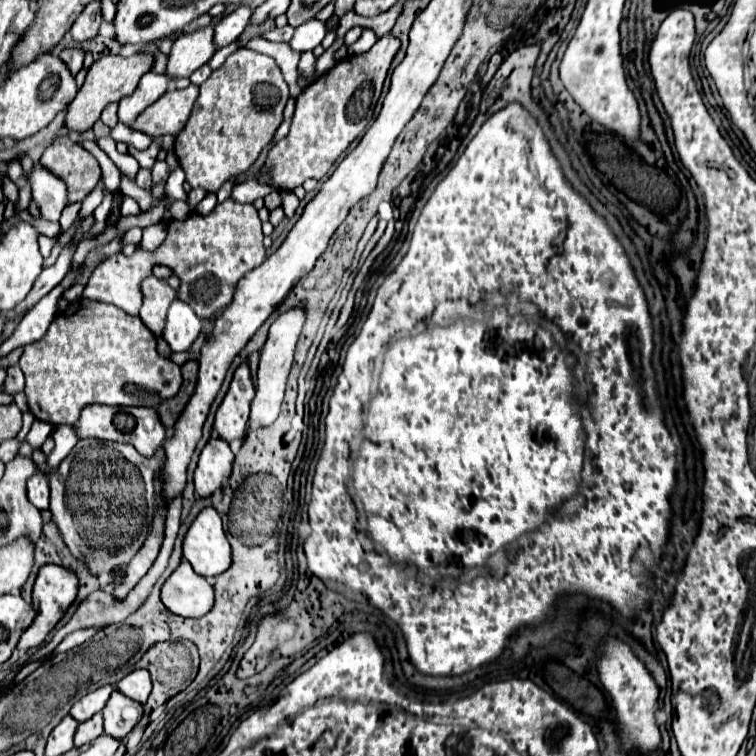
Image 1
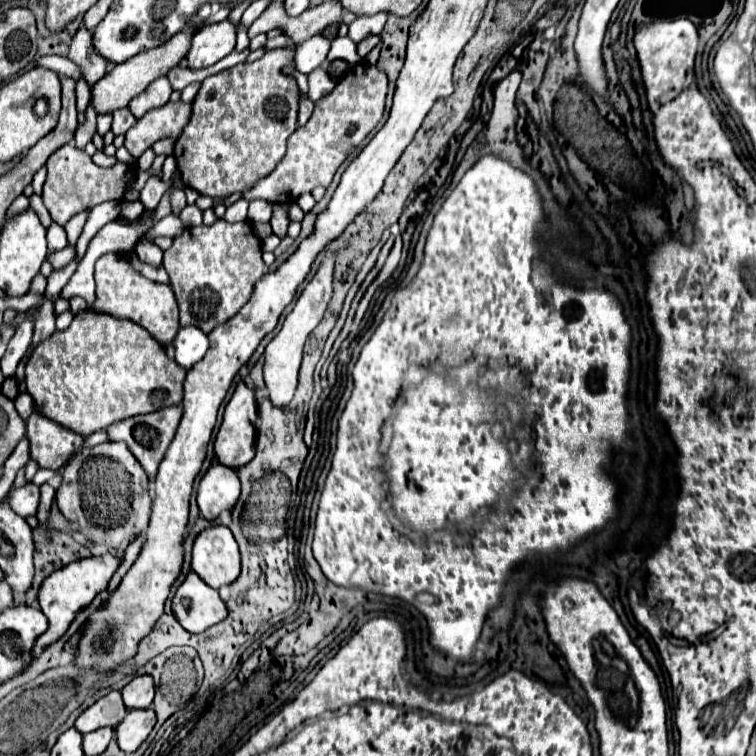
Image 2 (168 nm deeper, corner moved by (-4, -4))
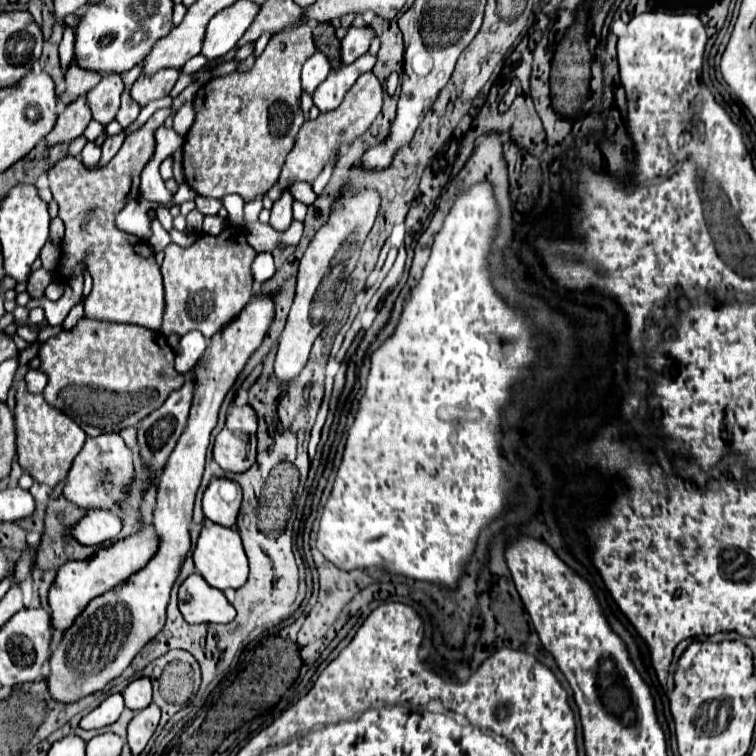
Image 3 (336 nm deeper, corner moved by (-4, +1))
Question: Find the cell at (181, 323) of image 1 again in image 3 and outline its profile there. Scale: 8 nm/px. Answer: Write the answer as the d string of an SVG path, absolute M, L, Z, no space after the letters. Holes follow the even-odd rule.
M198 330L188 332L186 336L180 338L180 344L176 348L174 368L180 374L192 372L194 366L198 364L198 360L204 356L204 350L206 350L206 340L202 338L202 334L198 334Z

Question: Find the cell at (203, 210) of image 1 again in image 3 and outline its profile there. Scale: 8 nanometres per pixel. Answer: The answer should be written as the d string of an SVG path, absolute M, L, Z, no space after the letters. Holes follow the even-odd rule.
M206 216L204 218L204 234L218 236L224 228L226 228L226 220L222 220L220 216Z

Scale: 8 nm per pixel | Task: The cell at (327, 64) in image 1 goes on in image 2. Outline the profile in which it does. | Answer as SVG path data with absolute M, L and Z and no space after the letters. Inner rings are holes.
M380 11L376 15L358 15L350 25L348 25L348 37L358 43L362 41L364 37L368 35L378 35L384 25L386 25L386 19L388 19L388 13L386 11Z

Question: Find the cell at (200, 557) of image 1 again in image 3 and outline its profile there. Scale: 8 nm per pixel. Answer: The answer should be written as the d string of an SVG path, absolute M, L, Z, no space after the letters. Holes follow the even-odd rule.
M208 524L202 528L196 550L194 550L194 564L196 572L214 588L226 590L226 588L240 588L248 580L248 558L242 548L240 534L232 528L224 528L218 524Z

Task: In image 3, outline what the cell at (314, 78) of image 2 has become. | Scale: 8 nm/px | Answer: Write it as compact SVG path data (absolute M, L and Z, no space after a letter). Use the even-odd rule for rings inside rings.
M364 54L362 58L358 58L350 66L332 70L328 80L322 86L318 86L318 90L314 92L314 106L322 114L340 106L344 94L352 88L352 84L358 80L358 76L364 72L370 72L374 68L374 64L376 64L376 56Z

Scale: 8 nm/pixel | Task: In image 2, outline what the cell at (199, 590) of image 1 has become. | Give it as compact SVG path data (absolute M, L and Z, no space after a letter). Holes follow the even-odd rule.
M194 571L178 587L172 599L172 611L178 623L190 633L202 633L228 615L218 591L208 587Z

